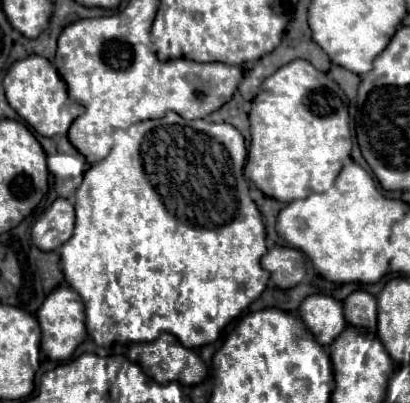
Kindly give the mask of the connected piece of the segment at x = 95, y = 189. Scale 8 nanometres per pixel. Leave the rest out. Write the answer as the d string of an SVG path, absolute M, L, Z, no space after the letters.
M168 111L162 119L142 121L124 131L116 131L112 135L114 147L108 157L94 163L86 173L84 181L76 191L76 229L72 239L68 239L60 249L60 263L64 271L65 281L86 305L86 327L88 335L100 347L111 346L112 343L142 343L152 341L158 333L166 331L180 339L180 343L188 349L196 349L208 343L214 343L220 337L220 331L226 327L230 319L236 319L252 301L256 301L266 283L270 279L268 271L260 267L260 259L266 253L266 231L262 223L262 215L256 203L250 199L250 187L244 177L244 161L246 161L246 143L242 133L228 123L208 123L204 119L184 119L174 111Z

